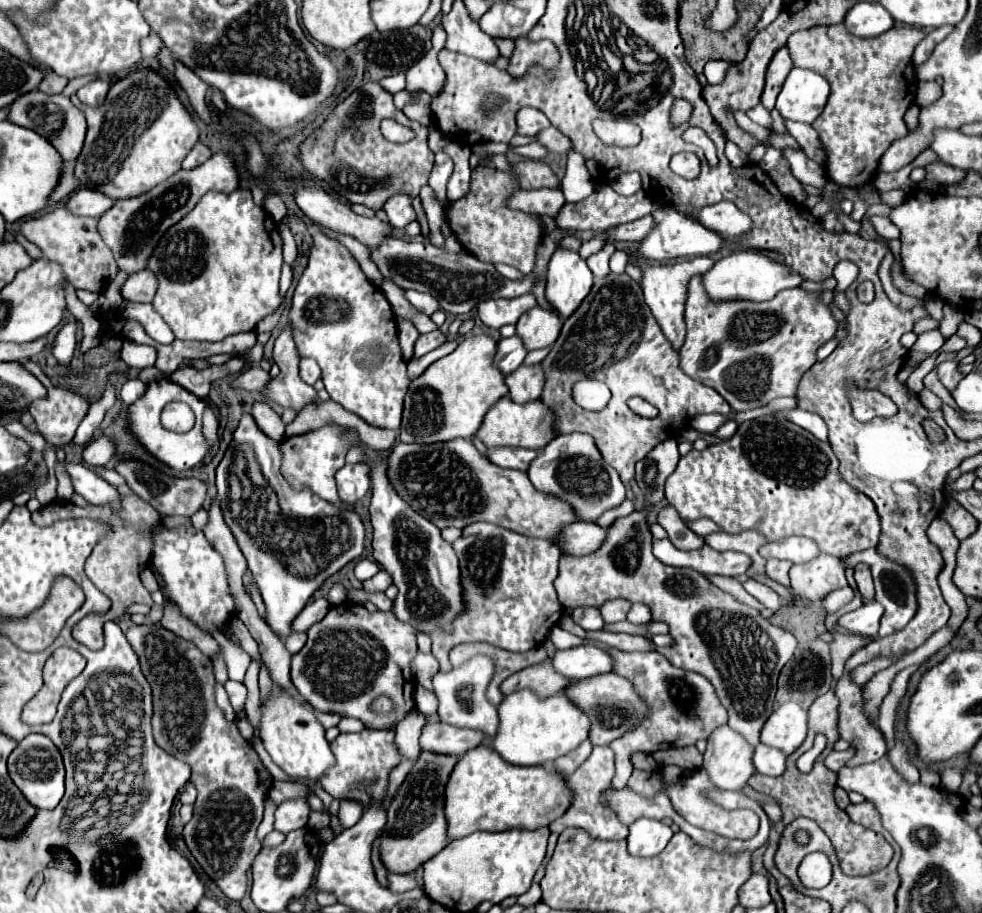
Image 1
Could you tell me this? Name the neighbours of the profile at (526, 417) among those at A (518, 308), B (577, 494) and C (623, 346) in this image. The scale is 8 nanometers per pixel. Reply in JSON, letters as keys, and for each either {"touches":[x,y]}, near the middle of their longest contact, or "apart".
{"A":"apart","B":{"touches":[546,444]},"C":{"touches":[552,414]}}

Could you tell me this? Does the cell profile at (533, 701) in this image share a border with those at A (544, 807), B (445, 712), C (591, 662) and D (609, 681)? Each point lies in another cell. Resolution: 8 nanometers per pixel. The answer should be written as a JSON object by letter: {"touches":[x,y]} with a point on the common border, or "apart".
{"A":{"touches":[514,764]},"B":{"touches":[497,726]},"C":"apart","D":{"touches":[580,710]}}

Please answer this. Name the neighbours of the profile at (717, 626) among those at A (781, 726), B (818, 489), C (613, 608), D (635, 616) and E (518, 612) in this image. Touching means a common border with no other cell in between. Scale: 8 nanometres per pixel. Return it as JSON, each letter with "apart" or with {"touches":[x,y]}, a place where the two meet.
{"A":{"touches":[764,724]},"B":{"touches":[668,477]},"C":{"touches":[617,598]},"D":{"touches":[646,606]},"E":{"touches":[557,594]}}

